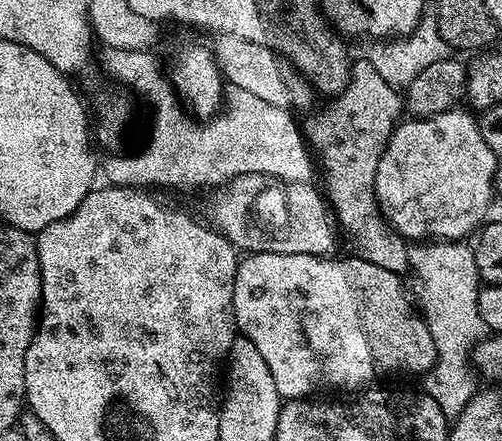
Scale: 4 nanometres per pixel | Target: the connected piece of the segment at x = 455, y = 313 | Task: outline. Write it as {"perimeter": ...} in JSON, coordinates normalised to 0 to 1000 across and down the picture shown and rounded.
{"perimeter":[[[853,544],[813,560],[817,628],[829,637],[825,685],[845,723],[857,762],[865,762],[869,821],[843,850],[843,882],[865,898],[873,925],[894,943],[918,939],[952,873],[940,859],[936,805],[950,776],[966,764],[968,741],[952,707],[956,619],[940,578],[940,558],[916,544]]]}

